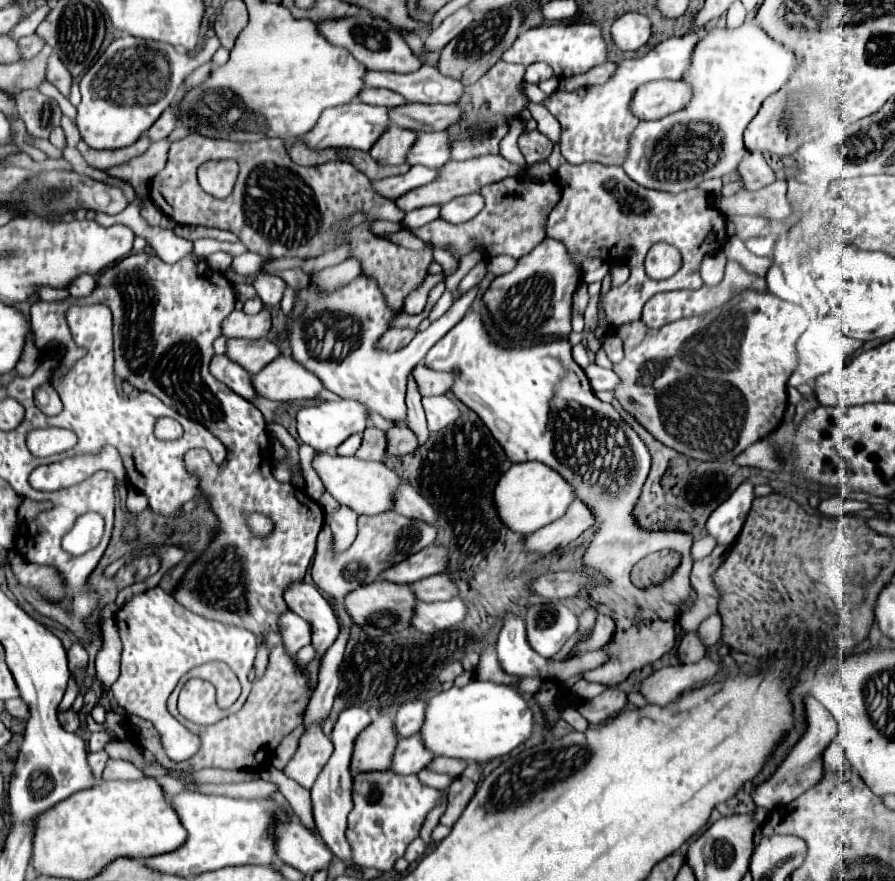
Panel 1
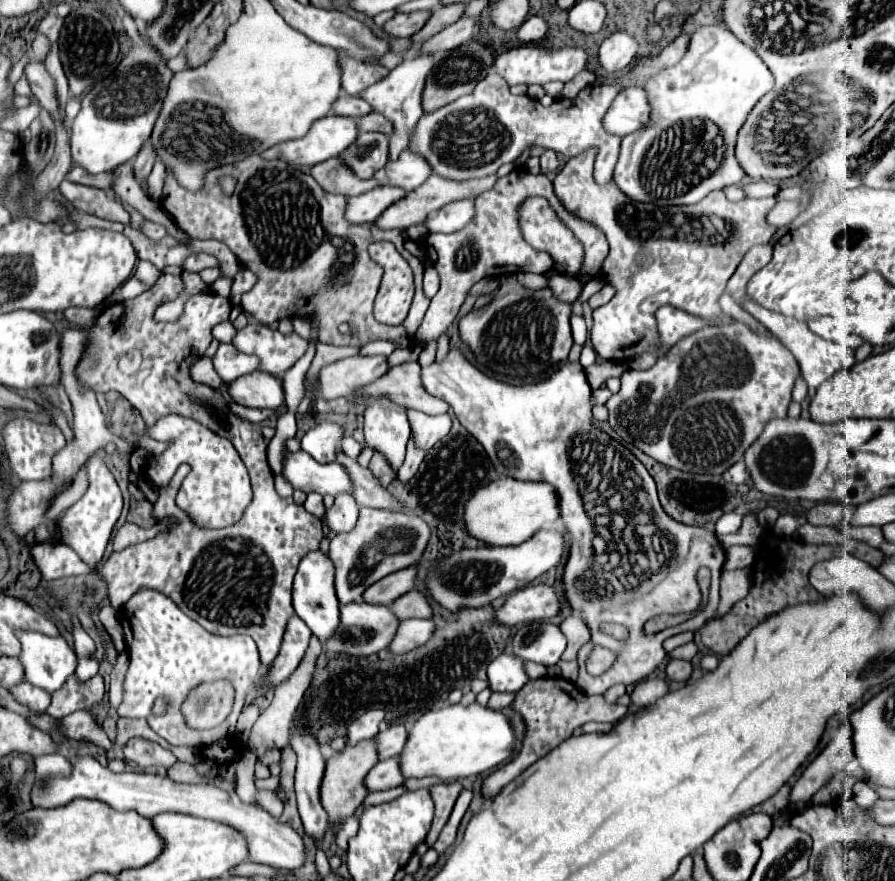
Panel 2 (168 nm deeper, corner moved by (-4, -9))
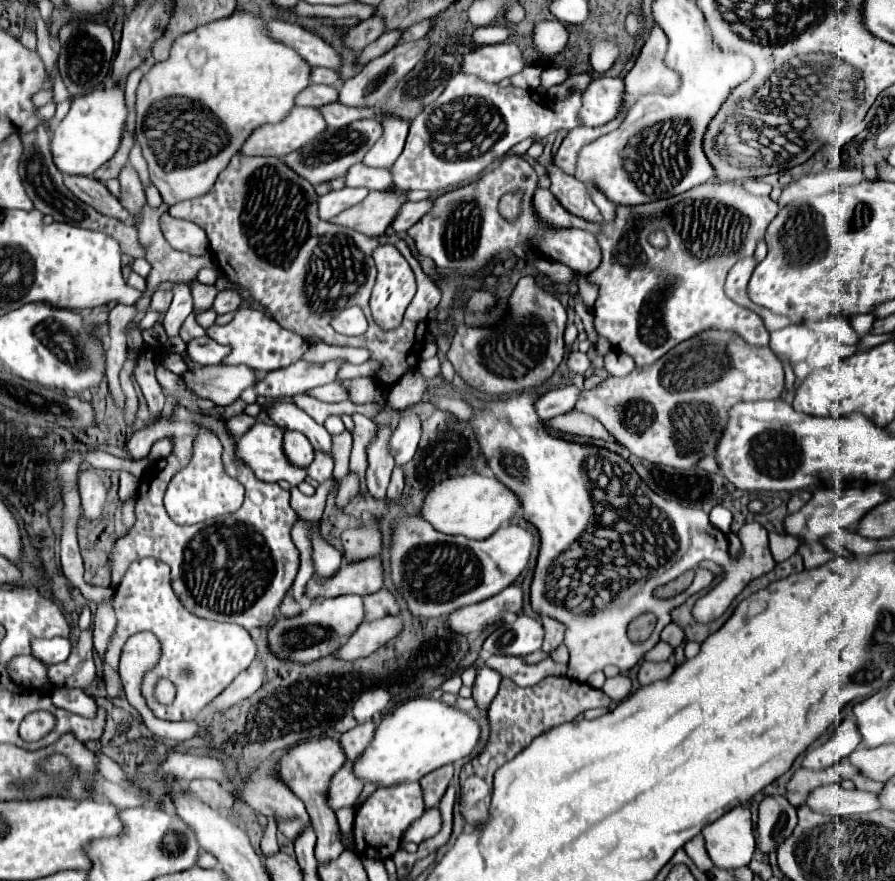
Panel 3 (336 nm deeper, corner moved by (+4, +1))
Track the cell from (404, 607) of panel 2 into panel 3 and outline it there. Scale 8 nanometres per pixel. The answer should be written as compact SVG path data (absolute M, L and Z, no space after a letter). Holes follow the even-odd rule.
M382 588L372 596L364 596L364 608L366 608L366 620L380 620L388 614L398 614L400 612L400 604L396 594L392 594L390 590Z

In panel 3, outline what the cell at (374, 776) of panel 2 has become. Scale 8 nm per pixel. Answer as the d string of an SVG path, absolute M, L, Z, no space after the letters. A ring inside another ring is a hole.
M346 762L344 768L340 768L334 778L330 780L330 792L328 792L328 804L338 810L342 806L356 804L356 798L360 796L364 786L364 780L358 780L354 776L354 762Z

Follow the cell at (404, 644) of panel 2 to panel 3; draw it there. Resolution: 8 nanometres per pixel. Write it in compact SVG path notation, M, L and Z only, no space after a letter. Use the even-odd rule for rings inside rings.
M386 616L382 620L364 622L336 654L342 660L356 660L356 658L370 656L382 644L398 636L398 632L402 632L402 624L404 624L402 616Z

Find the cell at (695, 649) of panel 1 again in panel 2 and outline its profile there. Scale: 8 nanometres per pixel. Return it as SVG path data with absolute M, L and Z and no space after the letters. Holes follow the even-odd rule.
M670 660L666 666L666 678L670 682L686 682L692 674L692 662L688 660Z

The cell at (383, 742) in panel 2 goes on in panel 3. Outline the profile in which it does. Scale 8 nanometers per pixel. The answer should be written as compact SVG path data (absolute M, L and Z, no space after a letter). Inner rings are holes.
M366 722L340 736L340 744L342 744L348 760L356 760L368 748L370 740L374 738L374 732L376 732L376 724Z

